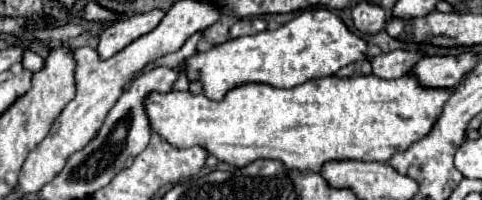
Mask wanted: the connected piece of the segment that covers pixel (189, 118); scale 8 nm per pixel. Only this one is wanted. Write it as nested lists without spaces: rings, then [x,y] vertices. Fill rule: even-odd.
[[[356,75],[350,79],[338,79],[338,77],[324,77],[324,79],[314,79],[308,81],[304,85],[298,85],[294,89],[276,89],[270,85],[262,85],[262,83],[248,83],[248,85],[240,85],[232,91],[226,93],[226,97],[222,101],[210,101],[208,97],[204,97],[204,93],[192,95],[190,91],[170,91],[170,93],[150,93],[148,101],[146,101],[146,109],[148,109],[148,117],[150,117],[150,125],[154,133],[160,133],[170,145],[176,147],[188,147],[188,145],[204,145],[208,149],[210,155],[216,155],[220,161],[226,161],[230,165],[236,167],[246,167],[256,159],[276,159],[282,161],[288,169],[298,169],[298,171],[320,171],[320,165],[324,165],[324,161],[340,161],[340,159],[358,159],[358,161],[388,161],[394,153],[406,151],[414,141],[426,137],[432,129],[432,125],[436,123],[436,119],[442,113],[442,105],[448,99],[448,89],[422,89],[418,85],[418,81],[410,75],[398,77],[398,79],[378,79],[374,75]]]

